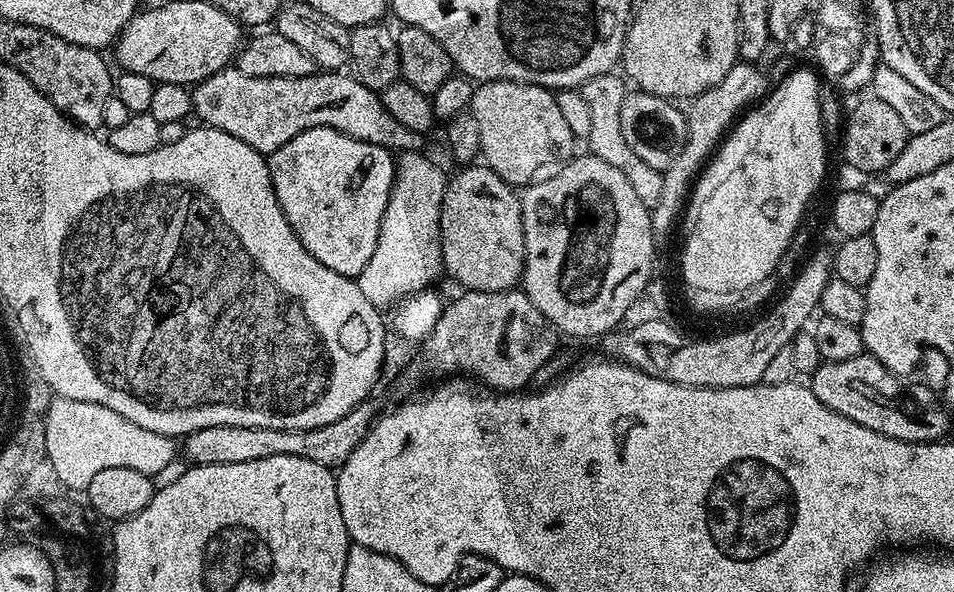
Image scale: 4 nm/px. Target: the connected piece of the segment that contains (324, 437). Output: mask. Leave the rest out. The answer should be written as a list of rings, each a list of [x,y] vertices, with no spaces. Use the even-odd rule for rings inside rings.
[[[371,399],[364,400],[350,414],[338,418],[338,422],[329,422],[327,426],[318,426],[314,430],[270,430],[266,426],[214,426],[191,432],[183,437],[182,452],[189,456],[193,465],[233,464],[234,462],[258,462],[258,458],[274,458],[278,454],[290,454],[294,458],[310,458],[318,466],[333,470],[354,454],[356,447],[366,438],[366,434],[378,419],[378,411]]]

